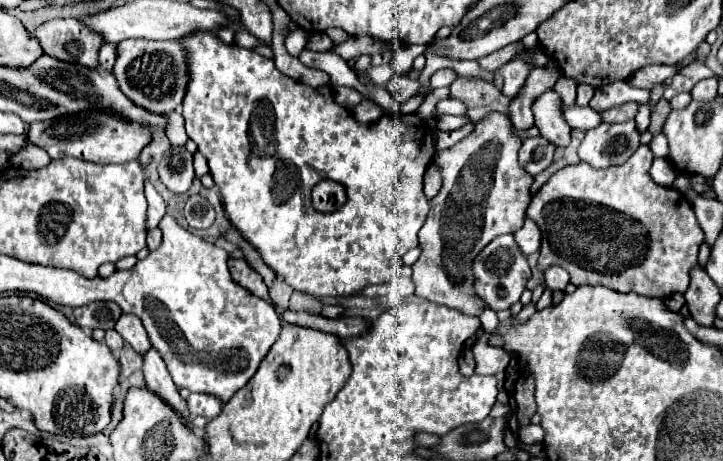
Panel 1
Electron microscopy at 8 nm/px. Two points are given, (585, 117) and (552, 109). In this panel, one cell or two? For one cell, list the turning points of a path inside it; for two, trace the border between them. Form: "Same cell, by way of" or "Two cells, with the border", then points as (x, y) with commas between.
Two cells, with the border (563, 104), (562, 107), (564, 110), (564, 117), (566, 118), (566, 121), (568, 122), (568, 125), (571, 127), (571, 130), (573, 132)

